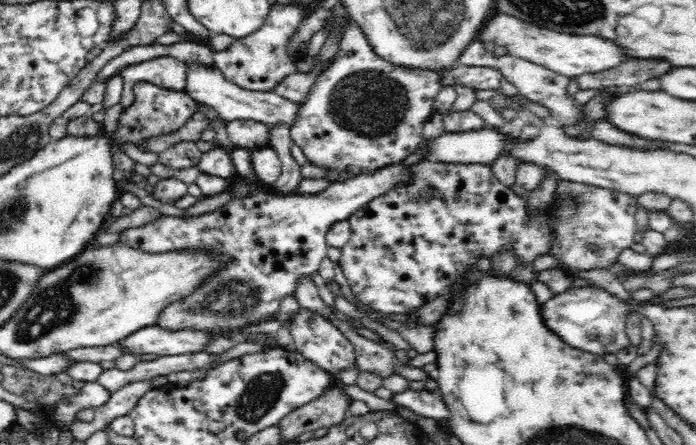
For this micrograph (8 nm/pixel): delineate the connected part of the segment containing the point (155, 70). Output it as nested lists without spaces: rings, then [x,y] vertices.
[[[158,56],[128,65],[120,72],[123,78],[123,91],[120,104],[124,110],[132,106],[136,100],[133,96],[133,86],[138,82],[149,82],[162,89],[186,92],[187,69],[181,60],[172,56]]]

